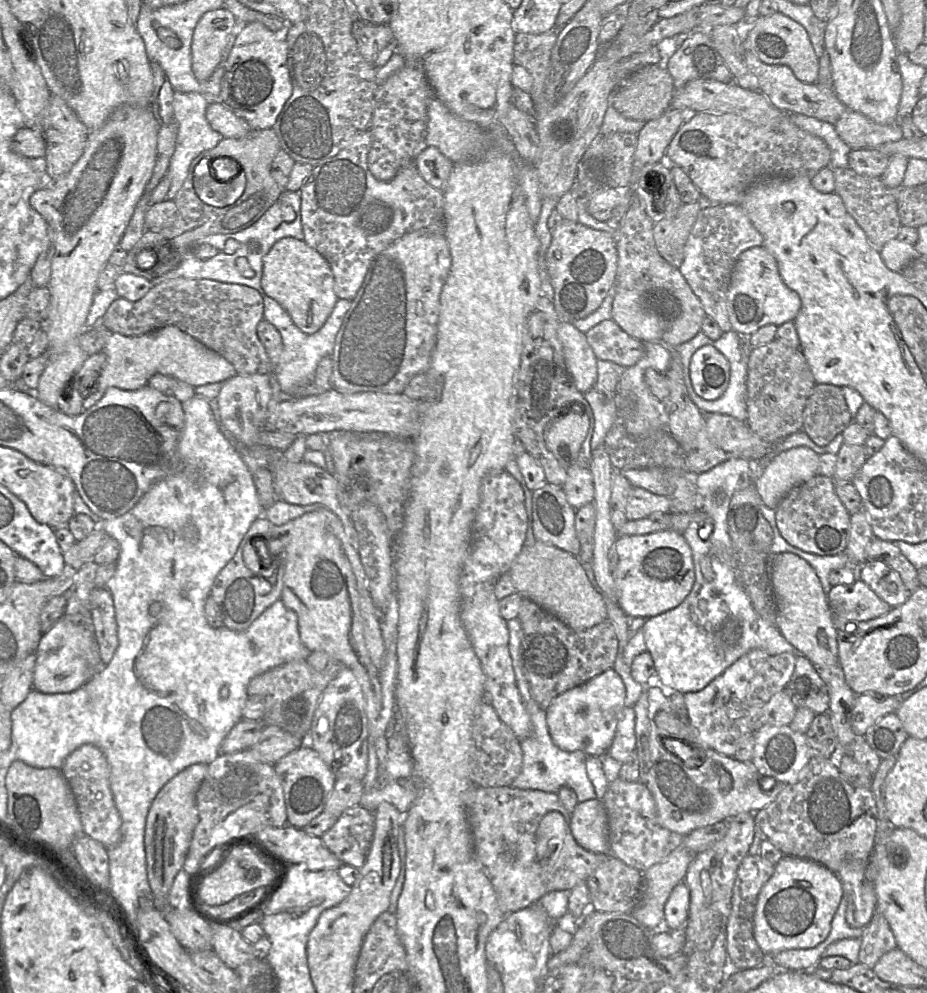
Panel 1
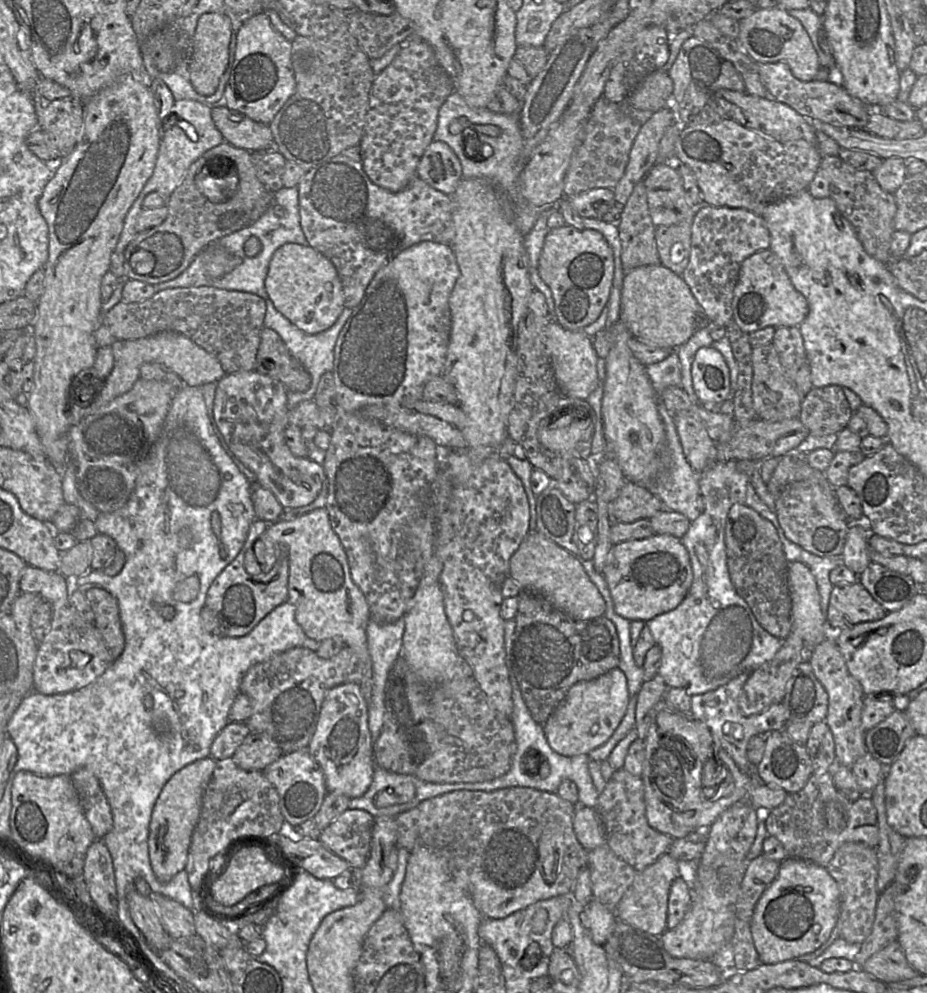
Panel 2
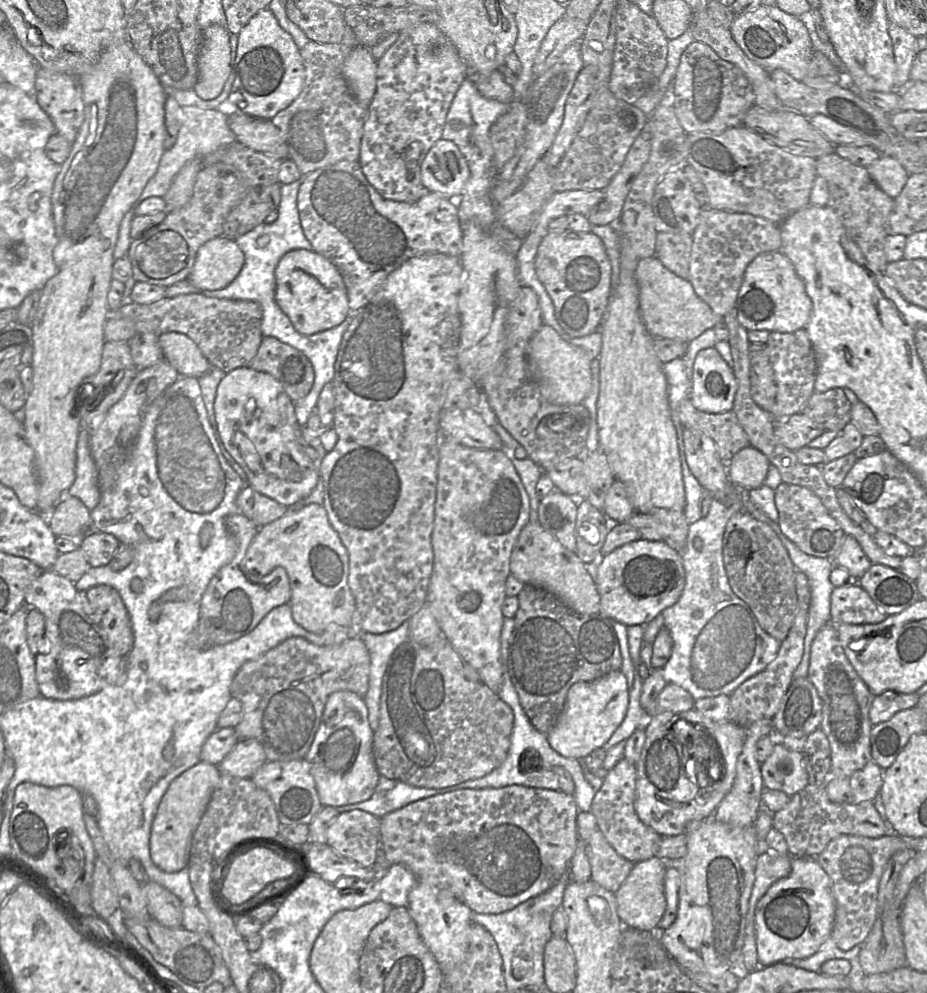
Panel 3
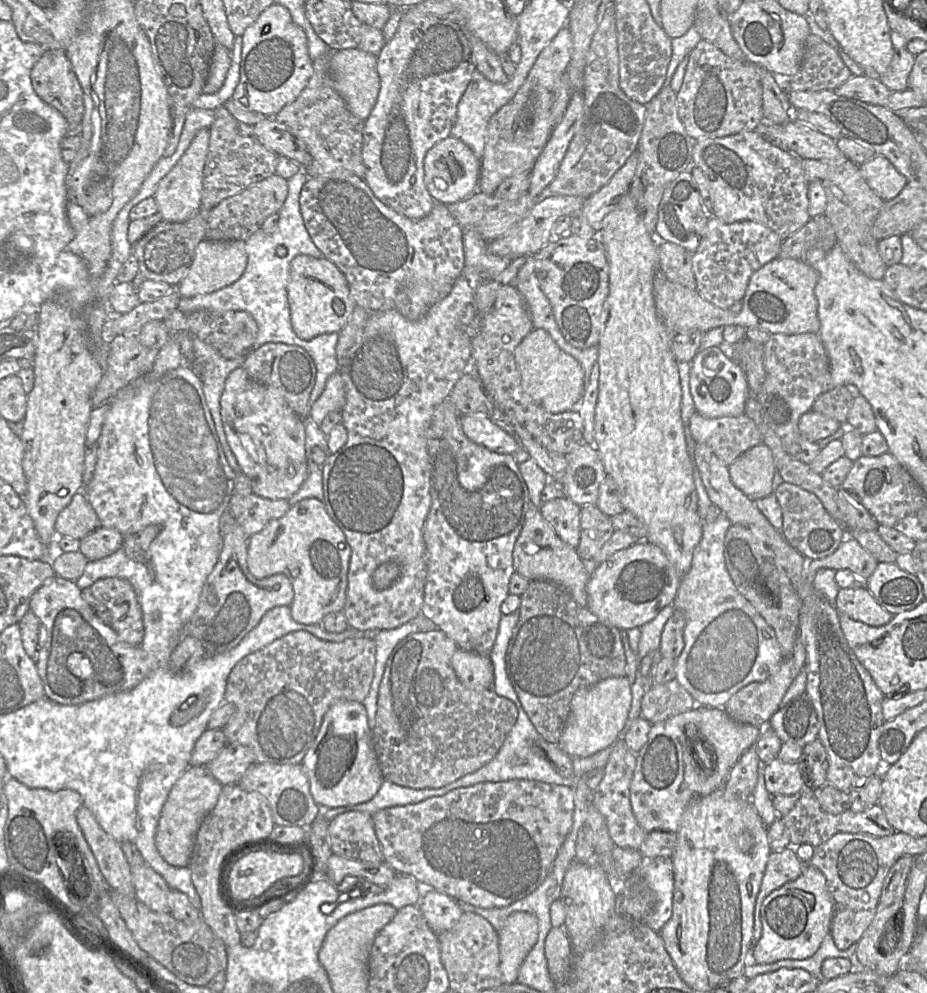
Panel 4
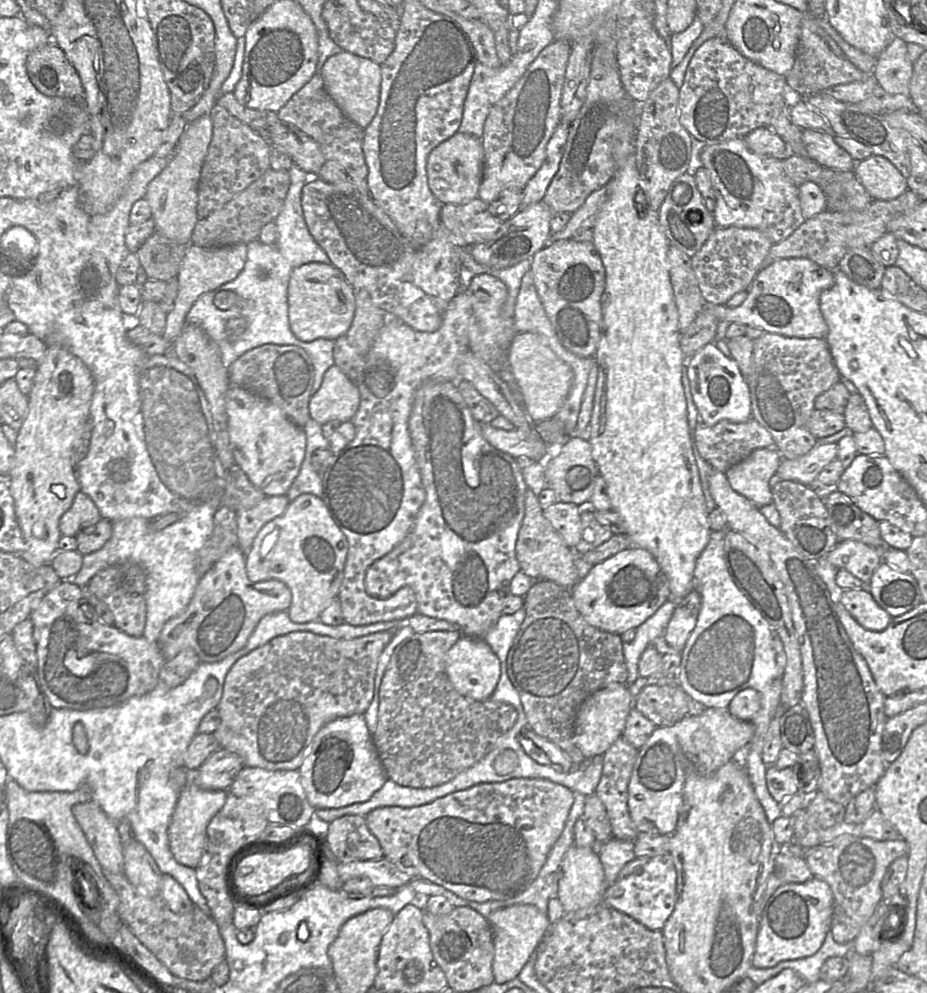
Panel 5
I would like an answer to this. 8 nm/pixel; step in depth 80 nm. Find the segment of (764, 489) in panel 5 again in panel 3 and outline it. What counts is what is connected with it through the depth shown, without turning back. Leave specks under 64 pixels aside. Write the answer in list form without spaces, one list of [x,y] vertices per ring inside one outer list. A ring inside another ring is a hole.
[[[748,446],[740,450],[728,463],[728,476],[741,490],[750,491],[765,485],[771,462],[760,450]]]

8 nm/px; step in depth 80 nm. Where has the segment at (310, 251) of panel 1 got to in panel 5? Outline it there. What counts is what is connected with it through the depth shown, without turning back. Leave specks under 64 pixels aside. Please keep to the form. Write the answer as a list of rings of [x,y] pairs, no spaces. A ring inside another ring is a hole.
[[[310,262],[292,270],[288,284],[288,321],[297,339],[303,342],[319,338],[335,341],[350,328],[354,313],[354,289],[332,264]]]

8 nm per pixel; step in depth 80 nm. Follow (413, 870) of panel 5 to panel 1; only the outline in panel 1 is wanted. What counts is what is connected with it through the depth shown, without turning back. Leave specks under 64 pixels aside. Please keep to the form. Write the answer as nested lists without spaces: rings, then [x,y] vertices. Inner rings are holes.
[[[473,787],[465,794],[465,808],[471,831],[474,854],[486,871],[494,887],[498,905],[505,916],[525,909],[553,891],[570,892],[580,882],[586,882],[593,872],[611,854],[593,854],[583,849],[571,831],[571,814],[560,802],[557,794],[513,787]],[[550,812],[561,814],[566,822],[566,835],[559,851],[550,859],[540,859],[536,852],[535,837],[542,819]]]

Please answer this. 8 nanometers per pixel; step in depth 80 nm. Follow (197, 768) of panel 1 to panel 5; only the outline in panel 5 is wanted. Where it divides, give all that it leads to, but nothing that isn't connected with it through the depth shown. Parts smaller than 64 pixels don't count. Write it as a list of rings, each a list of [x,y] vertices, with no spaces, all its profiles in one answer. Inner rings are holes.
[[[193,782],[181,790],[168,827],[169,847],[177,862],[194,869],[199,865],[206,847],[207,826],[224,806],[227,795],[228,791],[205,790]]]

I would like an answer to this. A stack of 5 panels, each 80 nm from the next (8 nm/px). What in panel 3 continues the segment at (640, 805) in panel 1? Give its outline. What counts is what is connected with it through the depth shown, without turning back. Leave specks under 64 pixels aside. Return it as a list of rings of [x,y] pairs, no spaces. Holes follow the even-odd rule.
[[[622,758],[608,771],[591,807],[598,829],[607,842],[620,856],[633,864],[655,857],[662,841],[662,836],[648,828],[635,811],[636,776],[636,764]]]

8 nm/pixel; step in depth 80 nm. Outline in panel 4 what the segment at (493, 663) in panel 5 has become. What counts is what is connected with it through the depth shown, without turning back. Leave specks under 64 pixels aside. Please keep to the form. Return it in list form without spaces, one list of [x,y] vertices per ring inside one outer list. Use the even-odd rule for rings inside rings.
[[[458,648],[451,664],[460,682],[472,690],[492,688],[494,668],[490,657]]]

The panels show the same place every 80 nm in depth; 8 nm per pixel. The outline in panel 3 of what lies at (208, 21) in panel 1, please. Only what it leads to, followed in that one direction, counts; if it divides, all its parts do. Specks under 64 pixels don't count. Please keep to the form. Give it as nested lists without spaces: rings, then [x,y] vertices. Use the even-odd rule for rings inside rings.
[[[212,24],[202,31],[198,57],[198,79],[193,90],[205,100],[221,92],[231,72],[230,32],[227,27]]]

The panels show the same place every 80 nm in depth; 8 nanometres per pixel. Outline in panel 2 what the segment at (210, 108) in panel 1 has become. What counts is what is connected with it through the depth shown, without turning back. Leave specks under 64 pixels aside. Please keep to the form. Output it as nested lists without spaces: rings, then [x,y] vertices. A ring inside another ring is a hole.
[[[227,106],[213,107],[211,116],[225,141],[233,146],[249,151],[274,149],[274,138],[269,125],[256,122]]]

